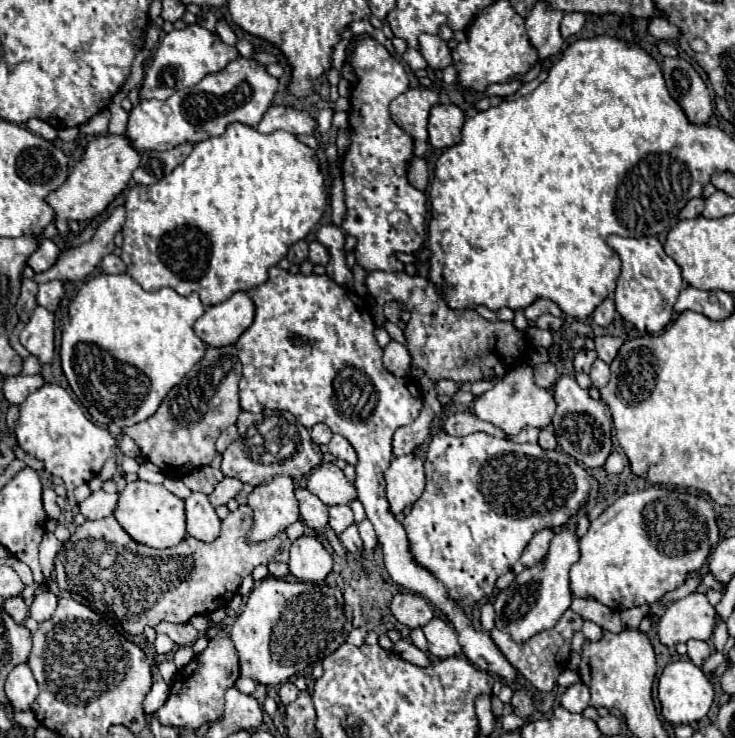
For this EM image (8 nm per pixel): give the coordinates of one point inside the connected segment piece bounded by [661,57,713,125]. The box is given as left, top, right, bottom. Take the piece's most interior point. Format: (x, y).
(684, 83)

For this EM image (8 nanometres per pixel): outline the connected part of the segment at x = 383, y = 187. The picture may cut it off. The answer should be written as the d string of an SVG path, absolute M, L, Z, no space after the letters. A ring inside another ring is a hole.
M353 37L347 45L347 61L357 79L351 85L349 129L351 145L343 157L343 183L347 215L343 231L357 237L355 257L367 271L403 271L395 253L413 253L425 241L427 199L407 181L407 167L413 159L413 139L389 117L389 103L409 89L409 75L387 47L371 37ZM391 211L403 211L409 217L405 229L397 231L387 221Z

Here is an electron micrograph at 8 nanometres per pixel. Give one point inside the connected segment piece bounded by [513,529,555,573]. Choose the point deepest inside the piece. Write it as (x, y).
(533, 555)

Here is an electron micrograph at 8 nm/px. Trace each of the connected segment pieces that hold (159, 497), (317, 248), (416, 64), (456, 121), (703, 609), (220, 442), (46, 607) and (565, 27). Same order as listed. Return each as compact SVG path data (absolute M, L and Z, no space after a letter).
M141 479L127 483L125 491L119 495L119 503L113 515L137 543L145 543L149 547L173 547L187 535L183 499L167 491L163 485L153 485Z
M319 241L309 243L309 261L311 261L313 265L327 265L329 253L327 253L327 249L325 249Z
M408 48L403 54L403 59L407 63L409 68L413 71L425 69L427 67L427 62L425 61L419 50Z
M435 105L429 113L429 143L435 149L445 149L459 143L463 121L465 115L457 105Z
M689 593L687 597L673 601L657 625L657 635L663 645L675 647L689 639L707 641L715 629L715 607L705 593Z
M231 425L229 429L225 429L225 431L221 433L221 437L217 439L217 451L223 453L223 451L227 449L227 445L233 443L237 437L239 437L239 433L237 433L237 427L235 427L235 425Z
M47 589L39 591L33 599L33 605L29 607L29 617L33 617L39 623L47 621L55 613L55 607L57 607L57 597Z
M575 11L573 13L565 13L563 23L561 23L561 35L567 39L567 37L579 33L583 23L585 23L585 15L583 13L575 13Z

